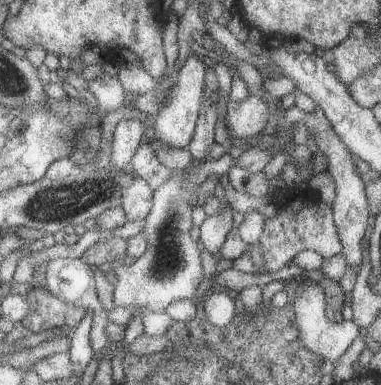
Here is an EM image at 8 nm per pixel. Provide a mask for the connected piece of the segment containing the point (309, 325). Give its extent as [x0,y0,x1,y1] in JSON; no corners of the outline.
[293,279,360,362]

